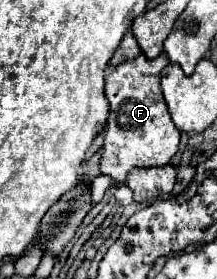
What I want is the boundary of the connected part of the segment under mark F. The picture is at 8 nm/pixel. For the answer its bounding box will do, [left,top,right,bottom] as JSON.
[99,53,179,185]

